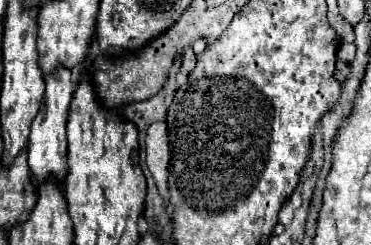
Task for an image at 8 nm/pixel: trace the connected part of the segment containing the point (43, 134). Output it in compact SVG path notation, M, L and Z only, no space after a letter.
M58 66L54 74L48 74L46 78L46 92L42 96L40 110L34 118L34 124L30 126L30 140L28 140L28 166L34 174L34 184L38 186L44 182L50 174L54 174L58 180L64 180L66 176L66 122L68 122L68 106L74 94L72 84L72 72L66 70L66 66Z

